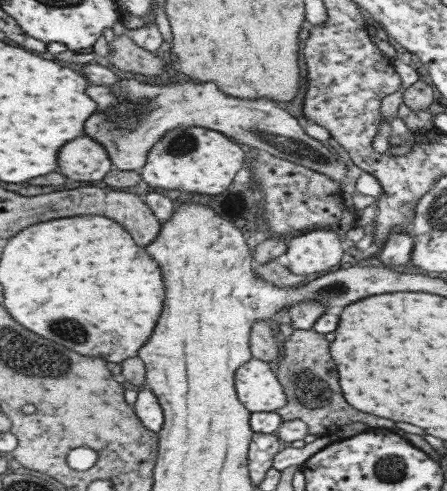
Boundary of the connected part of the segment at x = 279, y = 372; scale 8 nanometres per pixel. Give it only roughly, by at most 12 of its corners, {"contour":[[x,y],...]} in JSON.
{"contour":[[294,329],[282,344],[275,378],[287,402],[281,422],[332,434],[350,422],[390,420],[342,400],[328,342]]}

